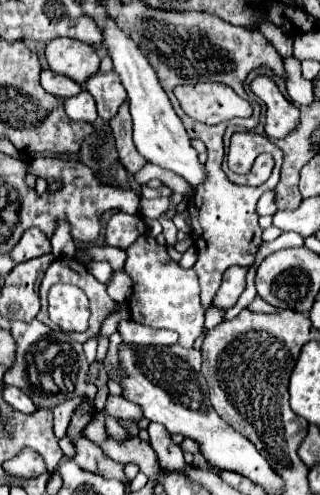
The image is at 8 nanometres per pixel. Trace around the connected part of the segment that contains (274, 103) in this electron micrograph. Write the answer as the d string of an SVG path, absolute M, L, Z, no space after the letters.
M256 77L252 93L266 105L266 135L272 139L286 137L300 121L300 111L278 91L270 77Z

